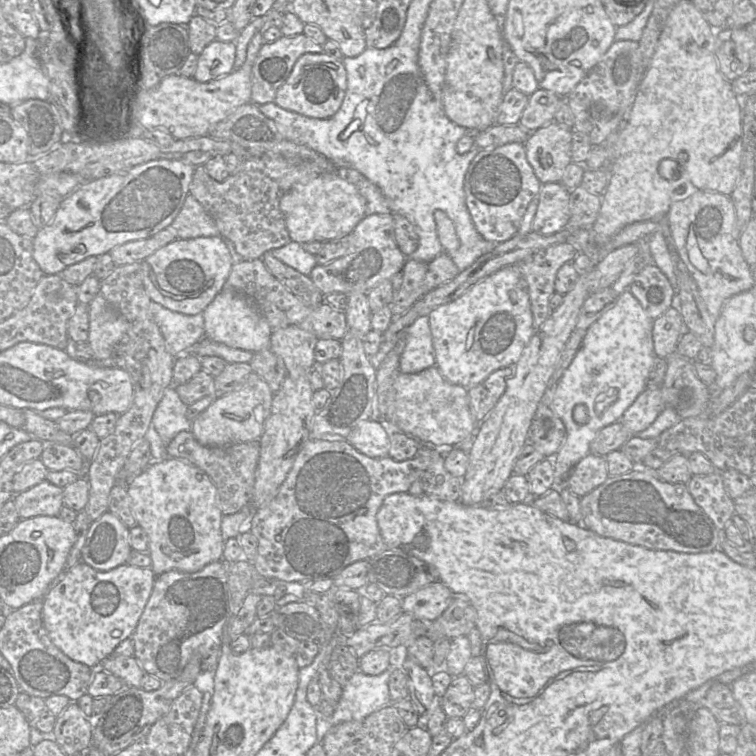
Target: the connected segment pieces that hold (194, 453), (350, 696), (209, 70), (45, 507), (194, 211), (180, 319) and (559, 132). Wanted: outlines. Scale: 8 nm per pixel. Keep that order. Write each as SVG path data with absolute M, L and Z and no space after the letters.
M181 431L169 442L166 451L169 457L187 461L209 476L217 489L223 515L234 514L250 503L260 456L259 439L225 446L204 446L191 431Z
M392 669L379 675L367 675L357 671L343 687L332 716L323 717L317 712L317 741L321 743L327 732L337 724L360 721L371 713L390 705L389 678Z
M215 39L199 55L193 78L205 83L228 75L235 69L235 57L235 42L222 42Z
M44 480L32 488L14 495L12 500L21 519L58 516L63 506L63 488Z
M190 193L170 227L177 239L221 235L212 217Z
M152 300L150 308L167 348L174 356L186 353L189 347L205 336L203 312L187 315Z
M552 121L529 133L524 143L526 158L542 184L547 182L560 182L566 167L572 162L572 128Z

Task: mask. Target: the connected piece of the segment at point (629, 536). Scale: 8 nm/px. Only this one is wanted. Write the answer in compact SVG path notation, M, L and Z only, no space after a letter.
M636 466L633 470L609 476L605 482L580 498L581 524L594 533L652 550L703 553L720 549L719 530L695 503L687 484L661 480L656 470Z

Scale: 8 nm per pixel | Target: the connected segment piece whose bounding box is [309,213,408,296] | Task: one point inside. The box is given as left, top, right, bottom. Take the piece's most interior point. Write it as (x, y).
(374, 256)

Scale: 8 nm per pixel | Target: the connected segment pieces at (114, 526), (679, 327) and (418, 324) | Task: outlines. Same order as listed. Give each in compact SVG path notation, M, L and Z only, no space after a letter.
M107 511L91 523L82 561L96 570L108 571L125 564L131 551L129 528Z
M670 307L654 319L652 337L655 355L666 359L668 355L676 351L684 331L683 318L675 307Z
M428 315L418 317L407 329L399 359L401 373L417 373L435 365Z

